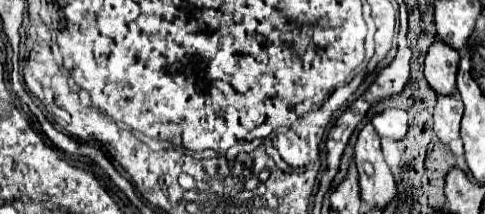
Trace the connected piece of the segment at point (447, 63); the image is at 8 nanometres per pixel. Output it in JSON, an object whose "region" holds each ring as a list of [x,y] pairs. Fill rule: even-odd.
{"region":[[[436,40],[428,54],[426,54],[426,64],[424,64],[424,74],[430,84],[430,88],[436,94],[456,94],[456,72],[458,72],[458,62],[460,62],[460,52],[456,52],[450,46],[440,44]]]}

